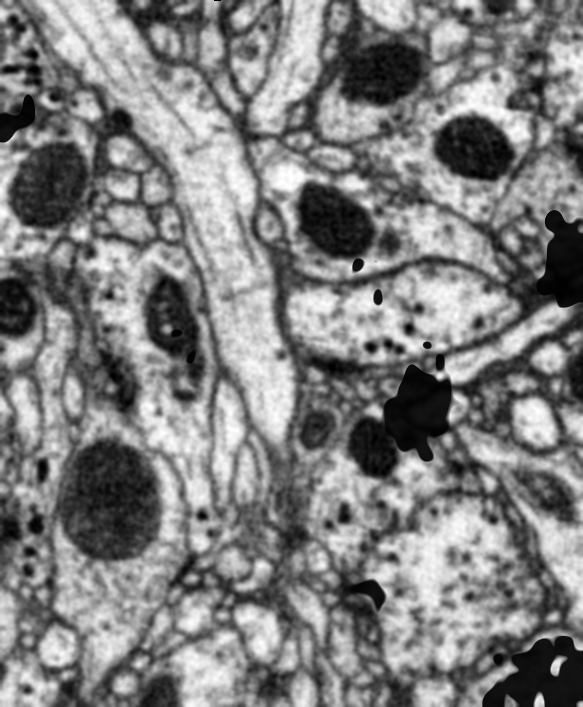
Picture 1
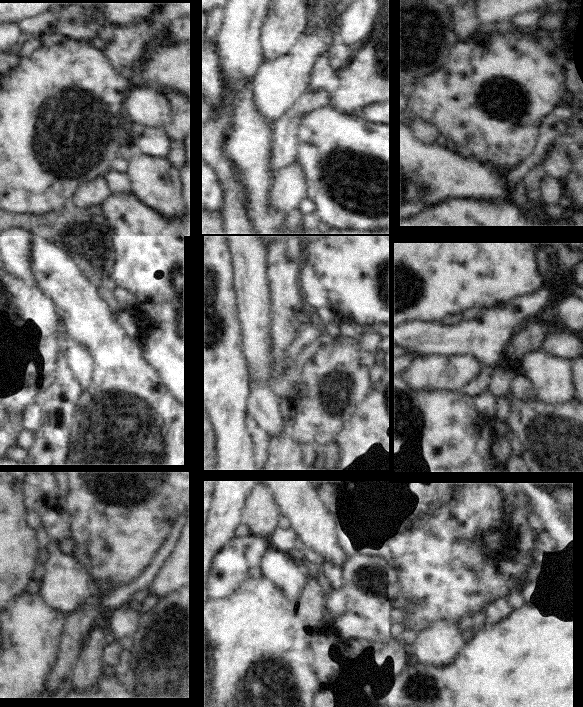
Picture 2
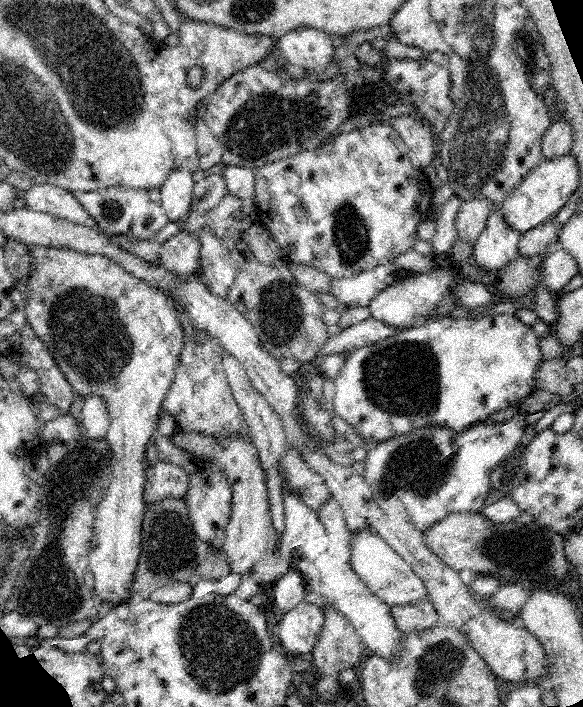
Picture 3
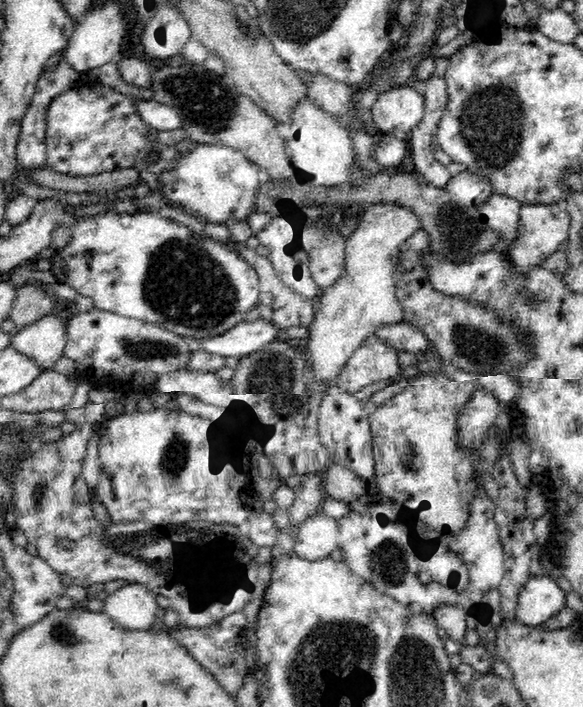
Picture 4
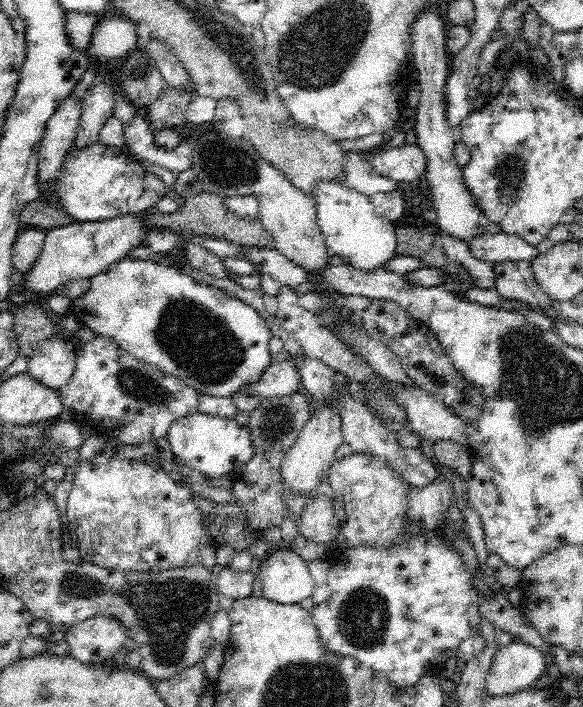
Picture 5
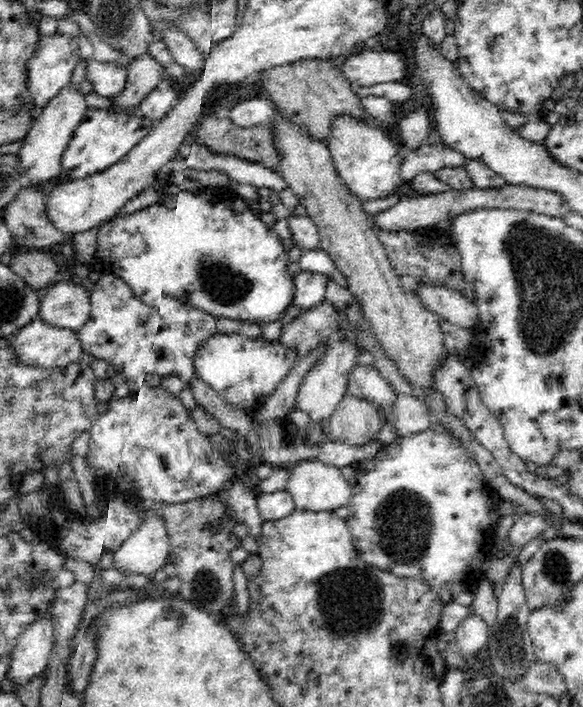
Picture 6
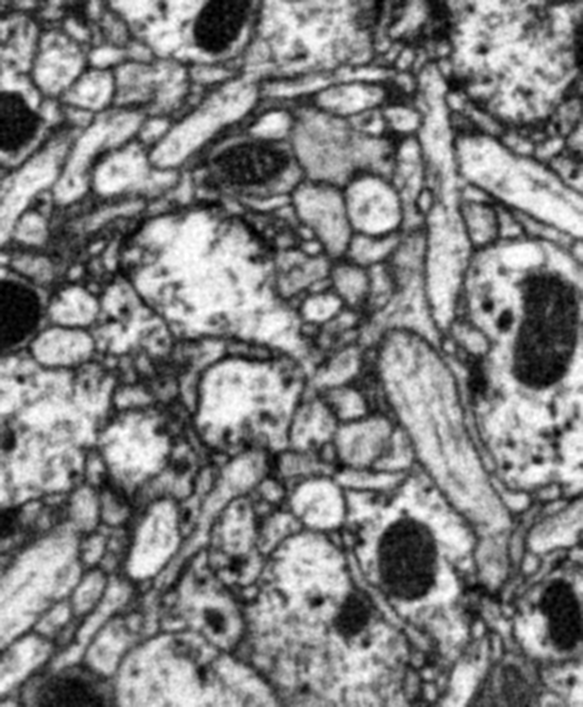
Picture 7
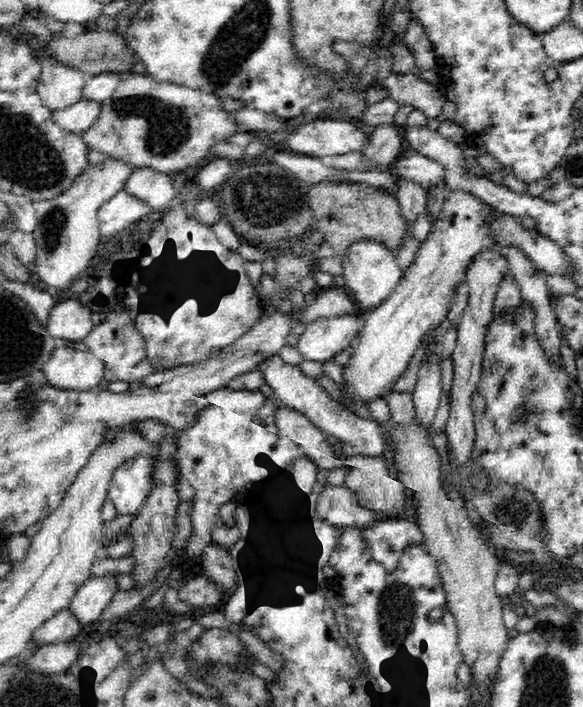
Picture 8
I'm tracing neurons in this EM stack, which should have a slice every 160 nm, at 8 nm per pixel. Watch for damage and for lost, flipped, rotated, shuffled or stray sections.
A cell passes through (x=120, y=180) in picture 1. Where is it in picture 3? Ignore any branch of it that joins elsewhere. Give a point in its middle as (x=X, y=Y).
(x=289, y=590)

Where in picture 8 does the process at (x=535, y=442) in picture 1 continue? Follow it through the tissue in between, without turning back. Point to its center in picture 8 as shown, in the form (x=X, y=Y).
(x=70, y=321)

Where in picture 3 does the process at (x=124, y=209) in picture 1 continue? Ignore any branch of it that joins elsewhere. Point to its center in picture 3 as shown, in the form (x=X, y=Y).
(x=250, y=547)

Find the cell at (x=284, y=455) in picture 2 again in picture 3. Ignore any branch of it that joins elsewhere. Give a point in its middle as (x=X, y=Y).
(x=223, y=218)

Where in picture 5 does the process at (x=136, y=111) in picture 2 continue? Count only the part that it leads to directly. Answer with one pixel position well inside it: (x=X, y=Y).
(x=406, y=163)

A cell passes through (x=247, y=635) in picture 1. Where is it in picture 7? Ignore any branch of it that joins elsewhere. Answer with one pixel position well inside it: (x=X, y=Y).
(x=321, y=505)

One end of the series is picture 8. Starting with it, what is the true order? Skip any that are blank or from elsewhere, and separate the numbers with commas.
8, 7, 6, 5, 4, 3, 2, 1

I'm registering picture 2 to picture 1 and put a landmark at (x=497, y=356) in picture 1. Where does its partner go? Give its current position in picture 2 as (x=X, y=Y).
(x=521, y=317)

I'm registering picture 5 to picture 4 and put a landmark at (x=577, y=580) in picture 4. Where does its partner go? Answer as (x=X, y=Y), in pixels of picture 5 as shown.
(x=546, y=642)

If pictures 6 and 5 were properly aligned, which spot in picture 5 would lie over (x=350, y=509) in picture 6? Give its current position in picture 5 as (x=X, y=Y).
(x=314, y=600)

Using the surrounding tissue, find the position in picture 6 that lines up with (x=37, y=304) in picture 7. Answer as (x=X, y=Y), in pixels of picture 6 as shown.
(x=32, y=297)

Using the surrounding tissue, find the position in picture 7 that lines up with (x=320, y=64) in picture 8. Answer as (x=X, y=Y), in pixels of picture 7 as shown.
(x=310, y=25)

